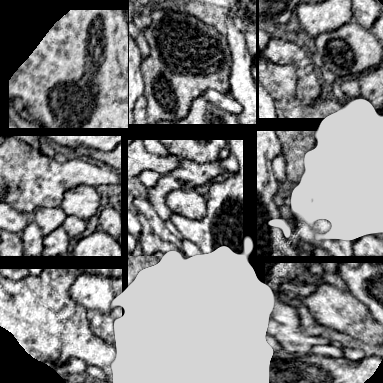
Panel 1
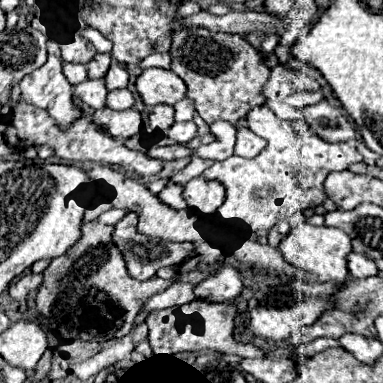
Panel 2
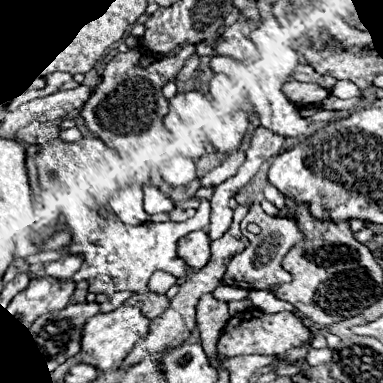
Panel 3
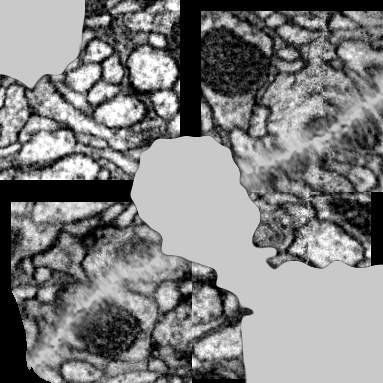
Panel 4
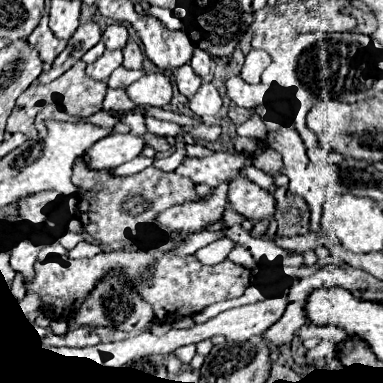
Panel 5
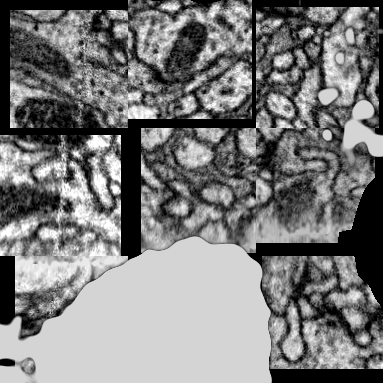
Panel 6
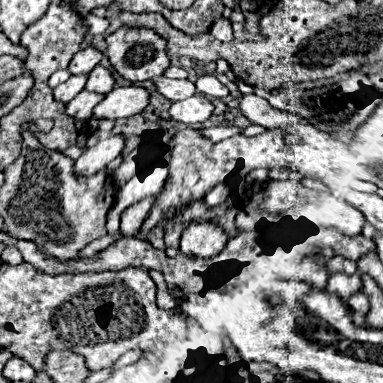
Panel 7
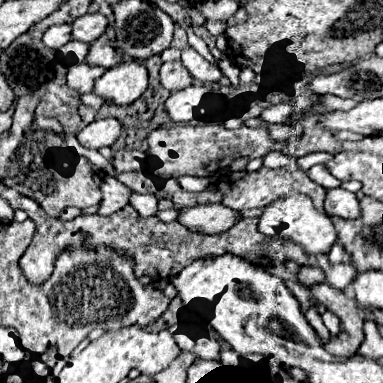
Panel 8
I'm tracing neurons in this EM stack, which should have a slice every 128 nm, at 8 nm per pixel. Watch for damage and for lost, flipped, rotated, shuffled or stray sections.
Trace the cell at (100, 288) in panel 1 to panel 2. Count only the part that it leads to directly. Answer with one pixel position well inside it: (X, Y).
(157, 60)

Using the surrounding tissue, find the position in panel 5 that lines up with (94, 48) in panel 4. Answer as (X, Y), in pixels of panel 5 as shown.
(116, 32)

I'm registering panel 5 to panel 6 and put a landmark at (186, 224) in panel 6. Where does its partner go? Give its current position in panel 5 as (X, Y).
(223, 165)

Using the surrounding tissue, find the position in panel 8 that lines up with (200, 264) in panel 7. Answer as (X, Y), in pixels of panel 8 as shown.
(199, 234)

